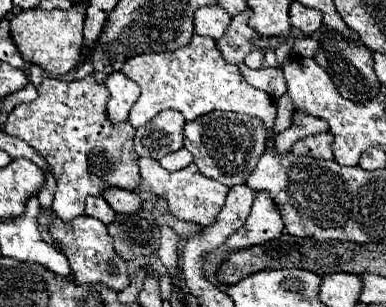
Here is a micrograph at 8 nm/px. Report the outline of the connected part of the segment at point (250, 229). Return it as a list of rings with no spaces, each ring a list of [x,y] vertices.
[[[259,191],[255,193],[255,201],[253,201],[253,209],[245,221],[245,225],[227,239],[227,243],[223,247],[219,247],[219,251],[211,253],[207,257],[207,265],[205,265],[205,275],[209,277],[209,281],[213,285],[219,287],[215,273],[217,267],[221,265],[223,257],[229,251],[235,249],[243,249],[243,247],[251,247],[251,245],[259,245],[259,243],[267,243],[275,237],[279,237],[283,233],[283,219],[275,207],[275,201],[271,195],[267,195],[267,191]]]

